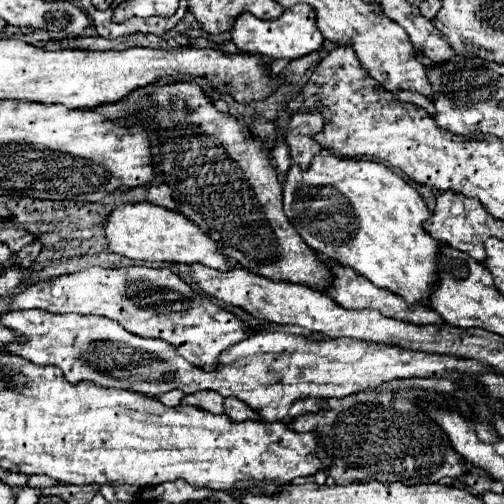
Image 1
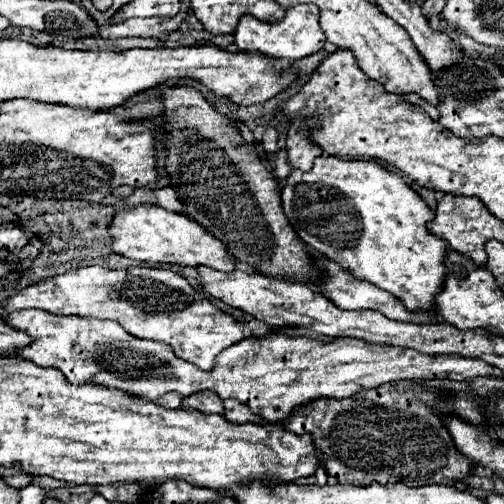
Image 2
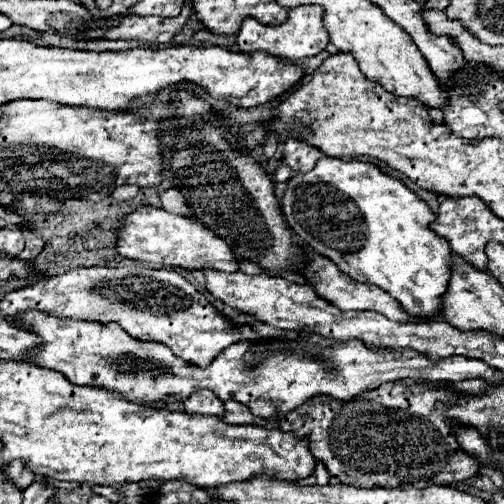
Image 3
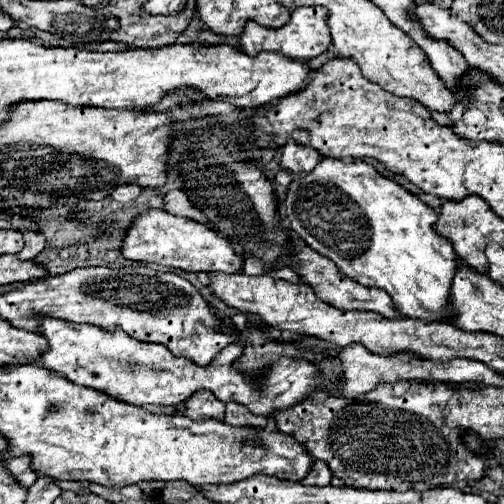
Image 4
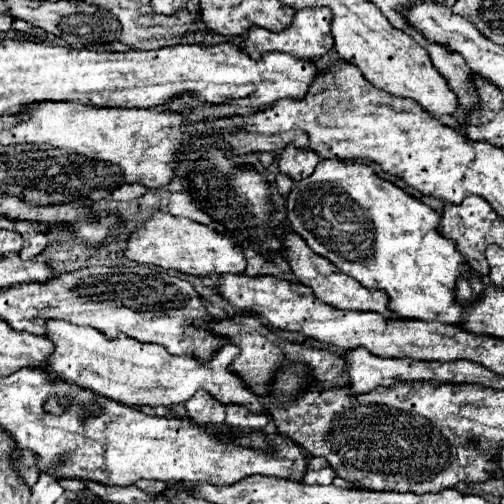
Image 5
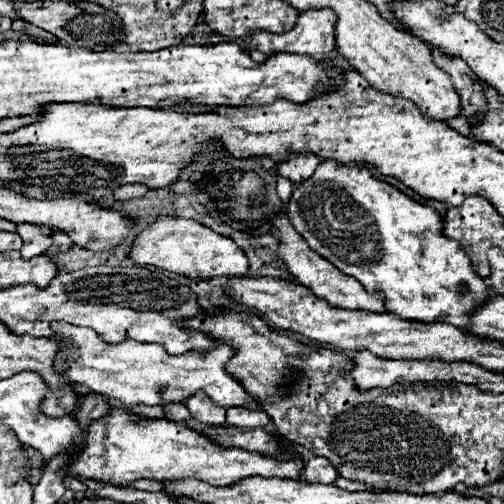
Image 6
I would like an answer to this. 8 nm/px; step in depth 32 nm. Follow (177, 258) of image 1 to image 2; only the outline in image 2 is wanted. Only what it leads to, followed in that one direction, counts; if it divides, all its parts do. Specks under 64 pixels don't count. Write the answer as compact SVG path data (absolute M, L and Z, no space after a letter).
M140 204L136 208L120 208L112 224L108 226L112 238L112 250L120 256L140 260L140 262L160 262L160 264L178 264L178 266L208 266L214 270L234 270L234 262L228 256L224 244L214 236L204 232L200 224L188 220L184 214L168 212L156 204Z

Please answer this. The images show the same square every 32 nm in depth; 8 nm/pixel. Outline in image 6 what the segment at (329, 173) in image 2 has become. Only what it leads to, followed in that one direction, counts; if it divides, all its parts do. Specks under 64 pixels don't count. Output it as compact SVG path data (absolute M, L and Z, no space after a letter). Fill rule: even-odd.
M322 160L316 172L300 182L288 204L286 216L308 246L330 260L338 270L354 276L368 292L382 292L388 312L418 322L446 322L462 330L468 328L468 314L488 298L488 286L472 270L468 256L460 244L442 234L442 216L388 182L372 176L370 168L362 164L340 164L336 160ZM460 286L468 286L468 294L460 294Z

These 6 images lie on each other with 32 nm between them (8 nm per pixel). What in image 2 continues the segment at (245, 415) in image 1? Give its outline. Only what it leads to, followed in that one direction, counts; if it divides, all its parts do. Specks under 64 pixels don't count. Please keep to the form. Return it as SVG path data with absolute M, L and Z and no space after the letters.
M234 398L224 400L224 408L226 408L224 416L230 422L240 422L240 424L244 424L244 422L264 422L264 420L260 420L260 416L252 414L252 410L246 404L242 404L242 402L234 400Z

